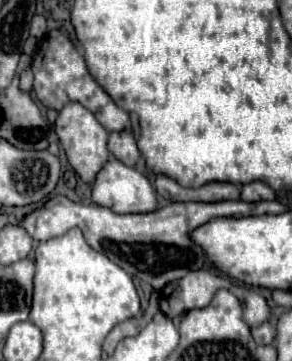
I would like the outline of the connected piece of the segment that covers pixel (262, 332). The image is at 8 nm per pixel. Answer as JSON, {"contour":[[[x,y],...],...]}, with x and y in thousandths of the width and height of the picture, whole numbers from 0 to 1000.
{"contour":[[[901,895],[873,911],[860,911],[866,922],[866,939],[887,950],[887,956],[928,956],[935,939],[942,939],[942,906],[928,895]]]}

